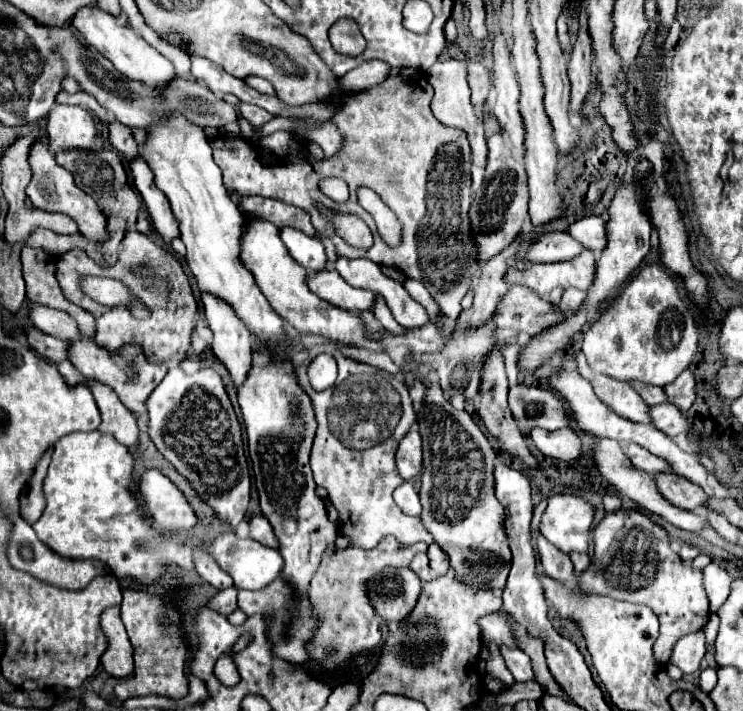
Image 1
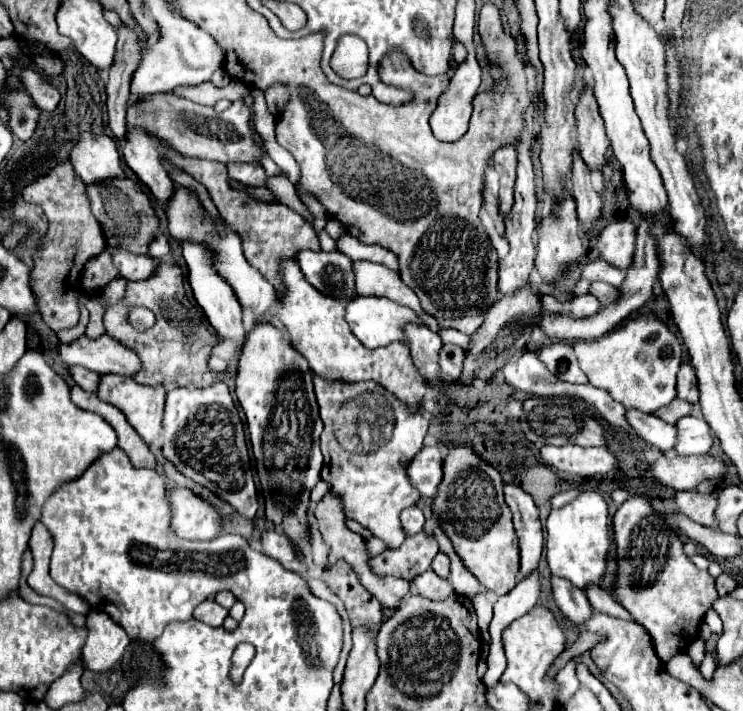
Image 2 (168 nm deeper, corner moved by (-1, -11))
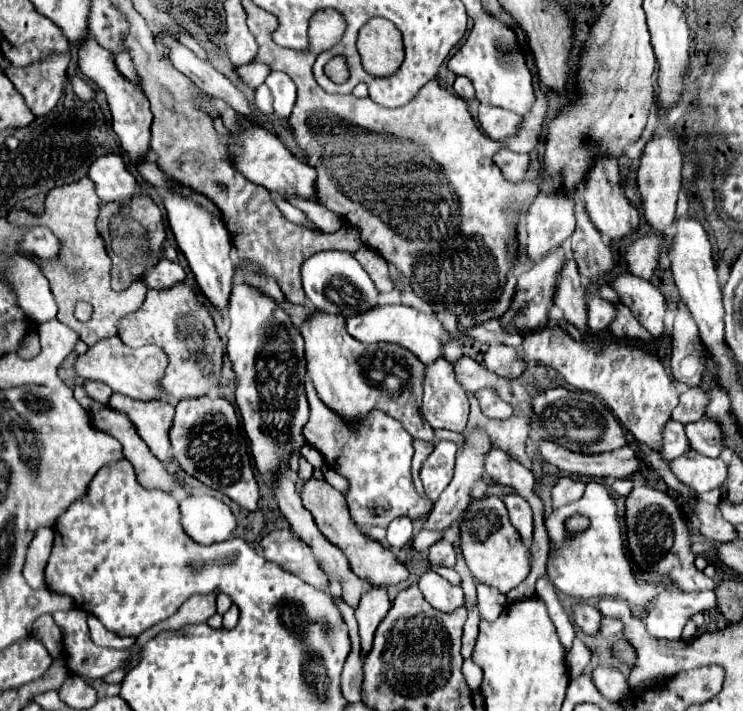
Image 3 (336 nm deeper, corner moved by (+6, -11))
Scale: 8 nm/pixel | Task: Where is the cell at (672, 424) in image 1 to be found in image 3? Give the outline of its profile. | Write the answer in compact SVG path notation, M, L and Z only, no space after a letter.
M709 418L685 424L685 432L687 432L691 448L701 452L703 456L717 458L719 452L723 450L723 434L719 426Z

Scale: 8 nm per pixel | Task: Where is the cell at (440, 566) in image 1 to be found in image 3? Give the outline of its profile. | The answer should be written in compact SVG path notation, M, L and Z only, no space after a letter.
M439 540L429 548L429 564L437 566L453 566L455 564L455 550L453 544L447 540Z

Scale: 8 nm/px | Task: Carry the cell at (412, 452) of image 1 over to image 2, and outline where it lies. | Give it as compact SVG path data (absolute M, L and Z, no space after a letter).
M424 446L422 452L410 462L408 476L412 484L422 492L422 496L436 496L442 482L442 466L448 450L444 446Z

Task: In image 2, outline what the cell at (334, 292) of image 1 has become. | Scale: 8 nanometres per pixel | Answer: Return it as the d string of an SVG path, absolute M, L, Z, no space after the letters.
M358 296L352 302L346 304L346 322L350 324L350 330L354 336L366 346L366 348L380 348L388 346L390 342L404 342L408 344L408 338L404 336L406 324L424 324L418 314L406 306L400 306L388 298L376 298L376 296Z

